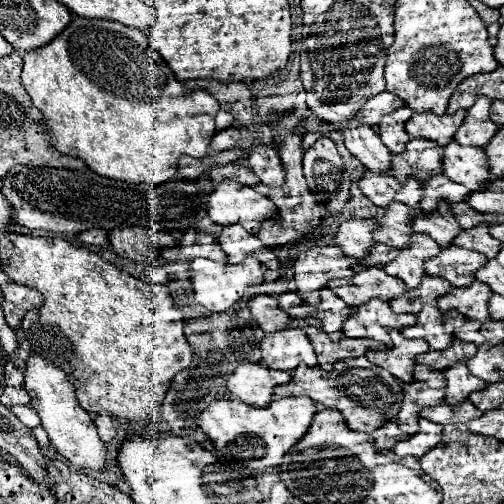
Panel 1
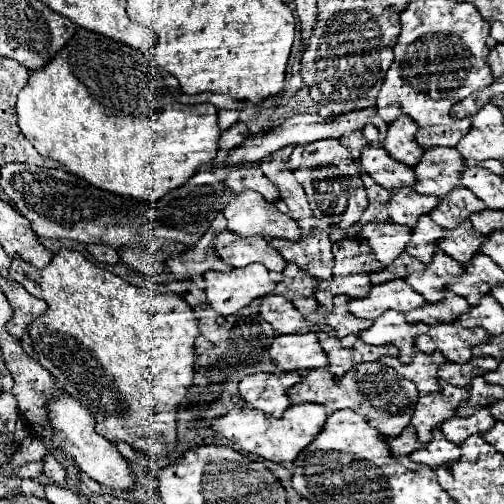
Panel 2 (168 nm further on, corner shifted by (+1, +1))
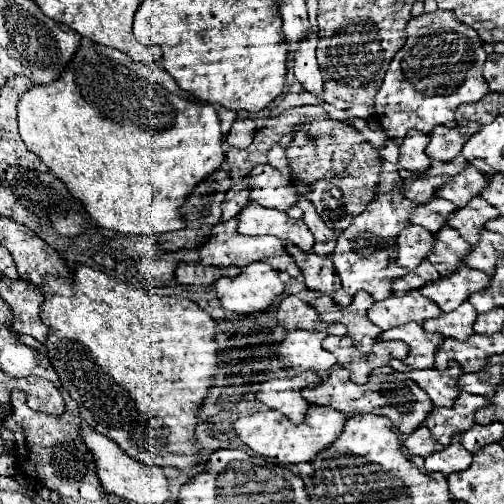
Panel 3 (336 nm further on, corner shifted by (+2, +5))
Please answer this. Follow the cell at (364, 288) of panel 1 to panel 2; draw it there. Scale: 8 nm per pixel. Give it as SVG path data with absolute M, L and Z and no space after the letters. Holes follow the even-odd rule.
M395 279L383 285L375 285L365 299L349 299L349 311L361 319L377 319L381 313L395 309L407 313L411 309L423 307L427 301L423 295L415 293L403 279Z

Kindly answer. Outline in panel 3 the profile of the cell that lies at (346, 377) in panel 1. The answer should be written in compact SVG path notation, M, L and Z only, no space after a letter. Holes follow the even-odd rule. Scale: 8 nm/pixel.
M334 365L328 371L328 377L322 379L322 383L318 383L314 387L304 387L300 393L310 405L332 405L334 409L338 409L346 415L348 413L386 415L394 423L394 427L404 435L410 435L416 427L420 427L424 423L428 411L432 411L432 407L434 407L430 403L430 397L412 379L408 379L404 373L394 371L390 365L376 367L364 385L356 385L348 377L350 375L346 369L342 369L340 365Z

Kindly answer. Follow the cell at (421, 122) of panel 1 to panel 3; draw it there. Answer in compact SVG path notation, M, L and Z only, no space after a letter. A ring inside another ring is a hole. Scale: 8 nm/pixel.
M468 123L468 125L456 125L456 127L446 127L446 125L438 125L434 127L434 131L430 133L430 145L426 147L426 155L434 161L442 161L448 163L452 161L462 145L466 143L466 139L470 139L470 135L474 131L478 131L480 125L478 123Z

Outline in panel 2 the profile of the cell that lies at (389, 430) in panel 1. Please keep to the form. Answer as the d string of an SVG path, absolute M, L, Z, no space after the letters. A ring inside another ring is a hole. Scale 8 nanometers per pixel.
M409 425L399 437L393 437L393 439L387 439L391 451L395 457L401 457L401 455L411 455L413 451L425 447L419 439L417 439L417 433L415 433L415 427Z

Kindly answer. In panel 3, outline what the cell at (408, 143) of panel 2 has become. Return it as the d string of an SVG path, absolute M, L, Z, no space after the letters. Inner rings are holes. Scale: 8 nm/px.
M410 131L400 145L398 165L412 171L412 173L422 173L424 169L428 169L432 163L428 159L428 155L424 153L428 141L430 141L428 135L422 135L420 131Z

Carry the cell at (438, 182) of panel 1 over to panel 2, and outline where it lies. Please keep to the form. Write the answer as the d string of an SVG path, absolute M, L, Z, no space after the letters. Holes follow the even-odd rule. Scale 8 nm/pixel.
M457 187L445 199L441 199L439 207L431 211L429 217L443 229L455 229L463 221L467 221L473 213L479 213L483 209L485 209L485 203L479 197L475 197L465 187Z

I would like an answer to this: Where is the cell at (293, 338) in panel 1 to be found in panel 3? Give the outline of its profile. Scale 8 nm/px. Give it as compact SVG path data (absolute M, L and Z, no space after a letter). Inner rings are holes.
M288 331L284 341L278 347L278 359L286 369L296 373L300 371L326 371L336 365L336 357L322 347L324 333L308 333L308 331Z

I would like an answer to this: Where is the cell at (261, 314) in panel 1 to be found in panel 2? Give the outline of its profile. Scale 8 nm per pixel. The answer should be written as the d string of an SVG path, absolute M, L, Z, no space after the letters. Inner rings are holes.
M267 295L261 299L261 317L273 325L277 333L309 333L313 325L283 295Z

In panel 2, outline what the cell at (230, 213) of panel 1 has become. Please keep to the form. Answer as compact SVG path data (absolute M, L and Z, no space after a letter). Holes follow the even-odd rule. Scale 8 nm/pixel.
M245 191L235 197L223 211L229 221L227 229L239 237L277 237L287 241L299 241L303 231L297 221L281 213L273 203L267 203L259 193Z

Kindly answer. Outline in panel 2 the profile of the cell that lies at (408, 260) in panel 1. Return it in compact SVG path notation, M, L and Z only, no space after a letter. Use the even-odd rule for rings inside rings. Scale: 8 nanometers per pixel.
M437 251L427 269L421 273L411 273L409 277L405 277L405 283L413 291L421 293L429 303L439 303L445 297L443 291L447 289L447 285L453 281L453 277L459 275L463 275L463 265L447 257L443 251Z

